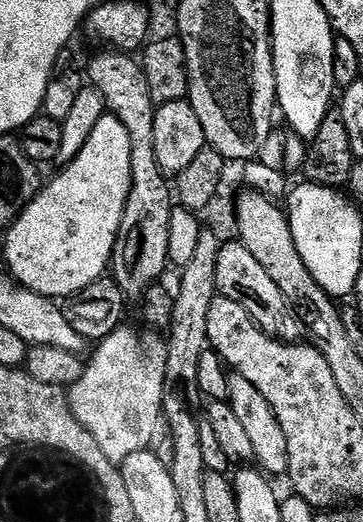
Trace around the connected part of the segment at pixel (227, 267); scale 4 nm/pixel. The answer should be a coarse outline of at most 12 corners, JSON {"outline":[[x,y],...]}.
{"outline":[[240,241],[223,242],[218,295],[271,339],[304,332],[284,293]]}

